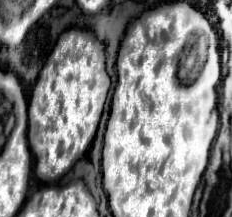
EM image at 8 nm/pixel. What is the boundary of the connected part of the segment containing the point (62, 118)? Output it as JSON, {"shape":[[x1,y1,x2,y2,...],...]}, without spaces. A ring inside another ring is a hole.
{"shape":[[67,29,65,33,61,33,51,55,45,61,45,67,39,73,37,85,35,85,31,101,29,101,27,137,29,137,31,153,35,157,35,177,37,179,41,179,43,183,59,181,89,151,89,147,95,139,99,121,101,121,101,113,103,113,103,105,107,101,109,87,111,87,111,79,105,69,103,43,97,41,97,37,87,29]]}

